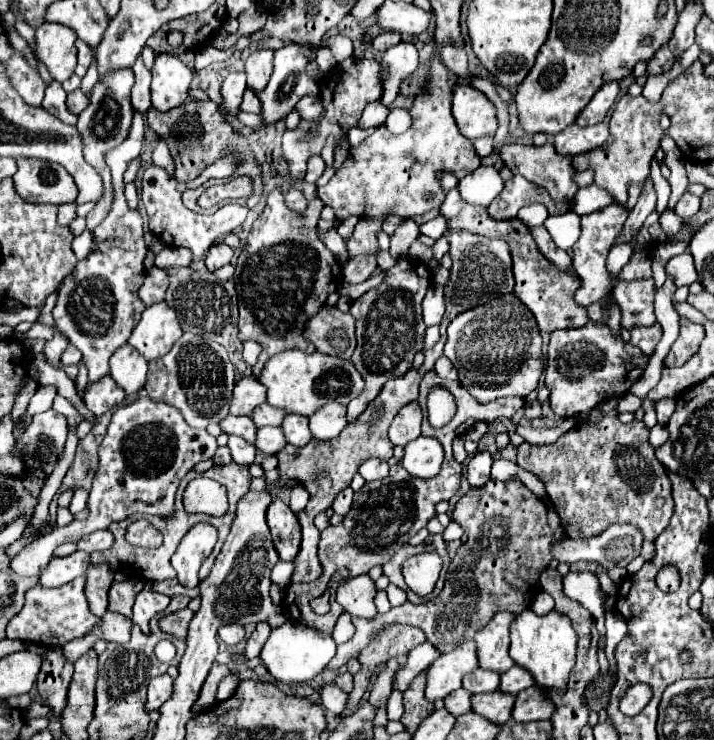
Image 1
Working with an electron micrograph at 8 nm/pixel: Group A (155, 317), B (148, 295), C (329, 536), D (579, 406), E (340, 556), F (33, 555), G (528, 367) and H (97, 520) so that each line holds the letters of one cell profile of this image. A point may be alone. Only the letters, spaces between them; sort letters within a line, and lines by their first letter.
A
B
C E
D
F H
G

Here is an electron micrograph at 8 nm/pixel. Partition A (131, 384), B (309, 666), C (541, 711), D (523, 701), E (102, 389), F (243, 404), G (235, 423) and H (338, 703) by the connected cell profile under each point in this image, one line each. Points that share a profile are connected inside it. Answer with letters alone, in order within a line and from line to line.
A
B
C D
E
F
G
H

